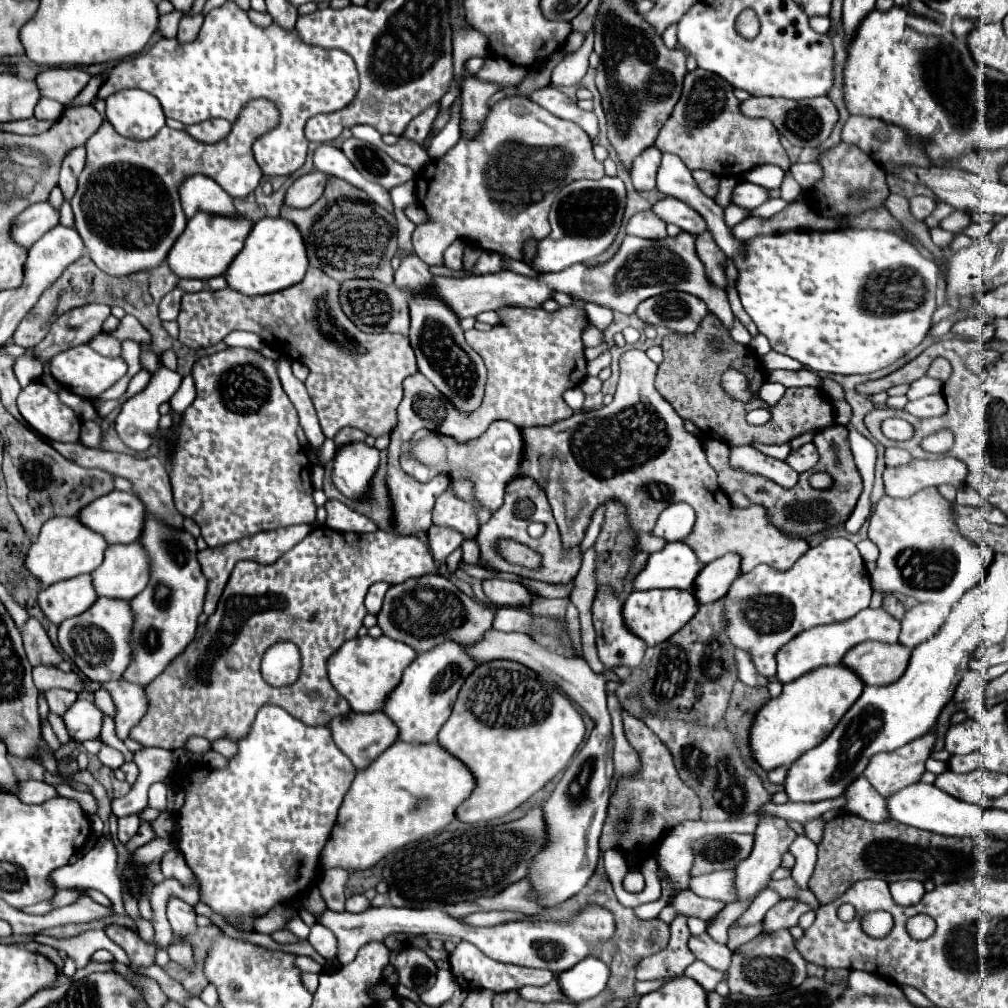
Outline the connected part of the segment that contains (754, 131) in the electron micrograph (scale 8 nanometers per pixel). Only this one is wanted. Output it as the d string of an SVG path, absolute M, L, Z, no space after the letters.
M697 67L683 81L683 93L671 117L661 127L655 147L661 153L677 155L691 171L707 169L717 177L741 177L729 173L747 173L757 165L773 163L789 169L789 157L779 143L775 125L765 117L747 117L741 113L741 103L733 95L733 85L711 71Z

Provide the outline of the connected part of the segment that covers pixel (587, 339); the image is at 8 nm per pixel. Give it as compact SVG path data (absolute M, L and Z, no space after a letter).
M587 329L585 333L583 333L583 343L585 343L585 347L599 347L601 343L603 343L603 339L605 339L605 335L599 331L599 329Z

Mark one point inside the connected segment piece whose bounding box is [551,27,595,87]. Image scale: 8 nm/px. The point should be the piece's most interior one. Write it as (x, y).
(572, 69)

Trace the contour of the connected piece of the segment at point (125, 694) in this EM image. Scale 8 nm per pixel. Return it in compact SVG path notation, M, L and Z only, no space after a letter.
M109 681L109 683L91 683L89 691L95 691L97 687L105 687L115 703L115 733L119 739L129 737L129 729L143 717L143 711L147 709L147 697L143 693L143 687L131 685L127 681Z

